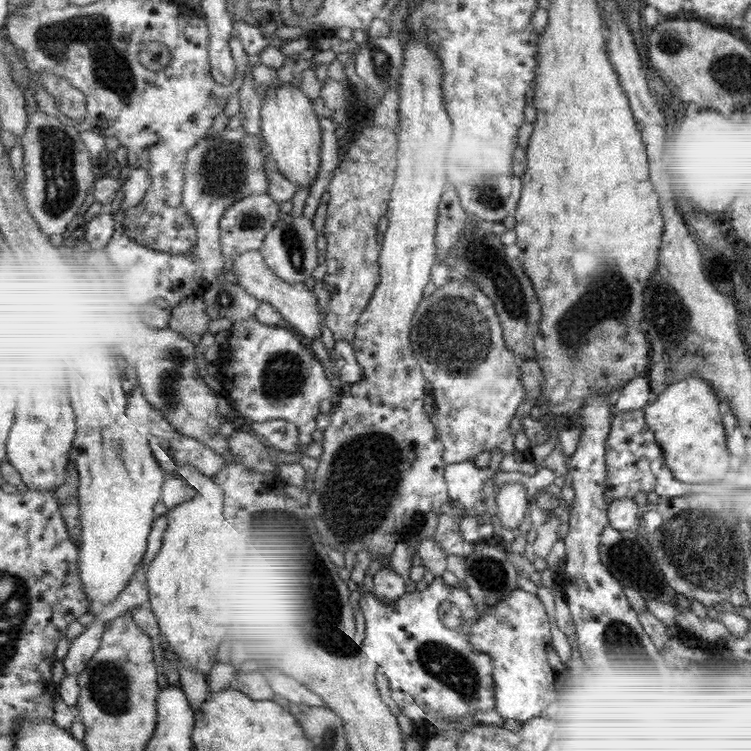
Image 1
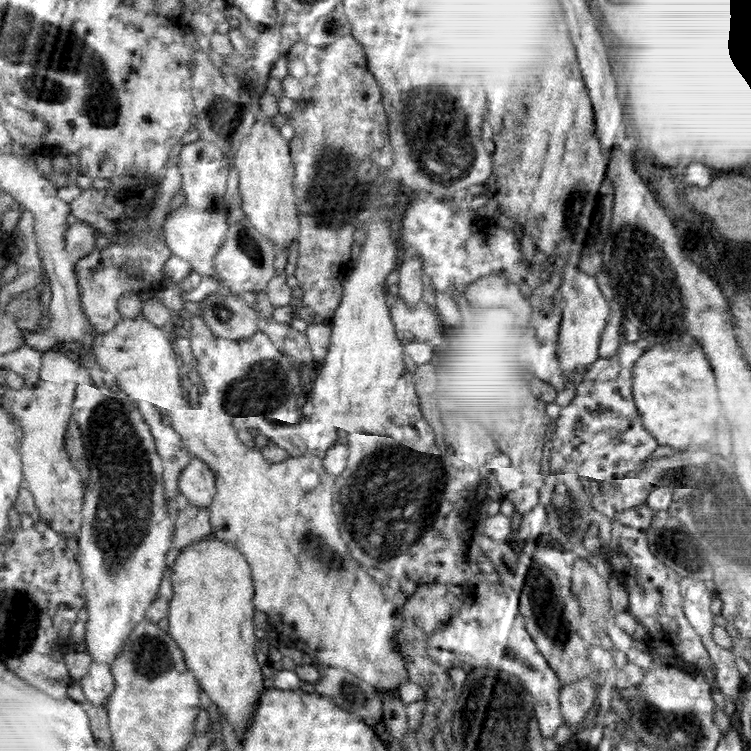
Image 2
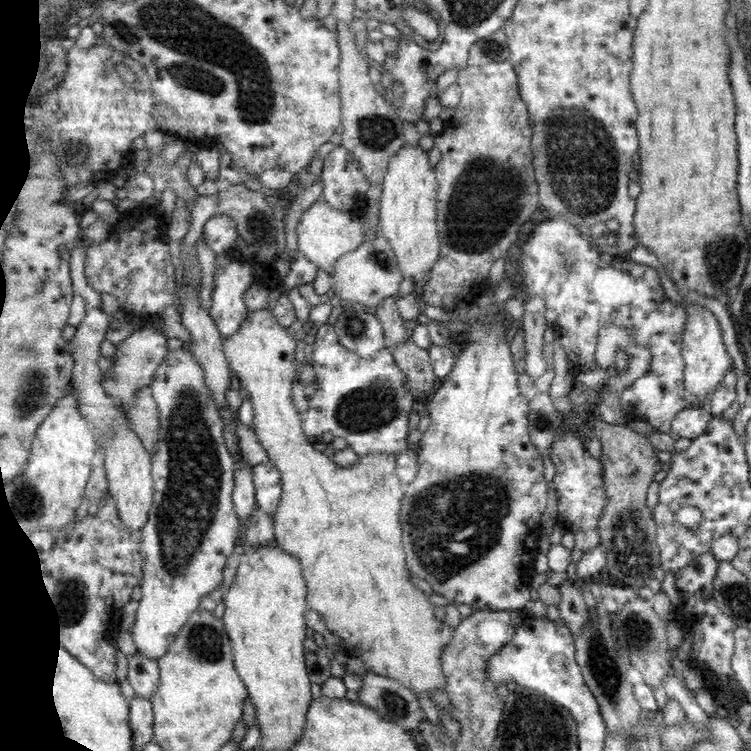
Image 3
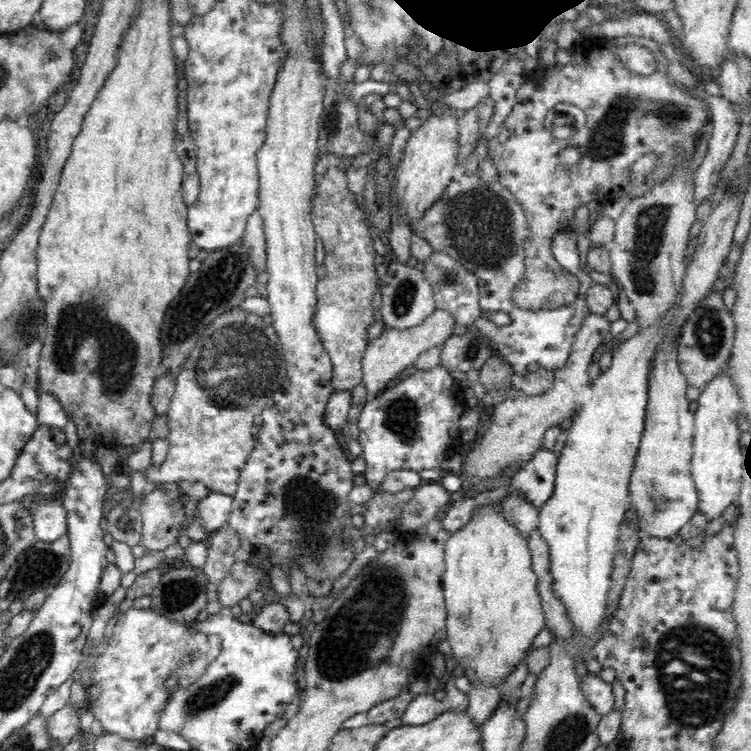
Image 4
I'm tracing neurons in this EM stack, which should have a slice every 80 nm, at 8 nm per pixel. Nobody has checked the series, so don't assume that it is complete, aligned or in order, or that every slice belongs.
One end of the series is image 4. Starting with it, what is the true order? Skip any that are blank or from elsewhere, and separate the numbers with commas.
4, 1, 2, 3

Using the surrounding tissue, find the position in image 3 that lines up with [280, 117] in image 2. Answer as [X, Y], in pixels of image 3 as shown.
[428, 134]

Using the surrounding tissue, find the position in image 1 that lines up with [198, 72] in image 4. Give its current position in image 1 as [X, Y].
[523, 47]

